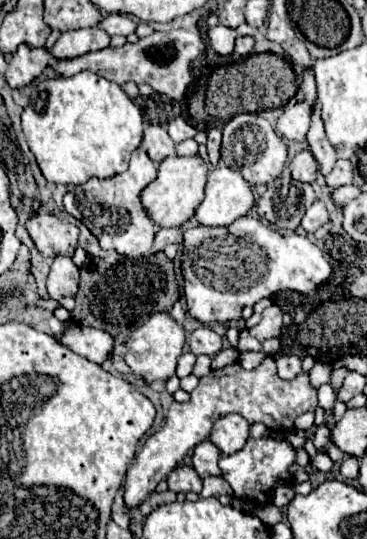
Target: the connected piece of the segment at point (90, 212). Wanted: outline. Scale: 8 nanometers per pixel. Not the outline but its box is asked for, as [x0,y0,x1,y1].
[64,148,158,258]

